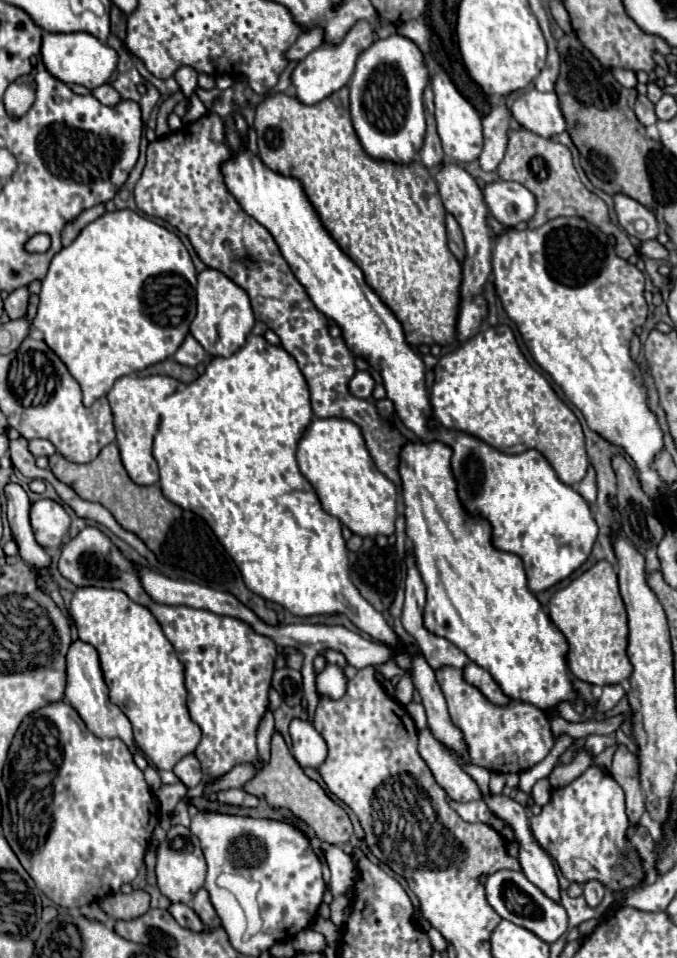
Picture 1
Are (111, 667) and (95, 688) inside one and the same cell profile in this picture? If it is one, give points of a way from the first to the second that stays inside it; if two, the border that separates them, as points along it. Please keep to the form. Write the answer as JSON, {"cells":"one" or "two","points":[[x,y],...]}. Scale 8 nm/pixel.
{"cells":"two","points":[[82,641],[94,646],[96,649],[100,659],[100,668],[102,669],[104,682],[108,687],[110,702],[118,706],[126,714]]}

